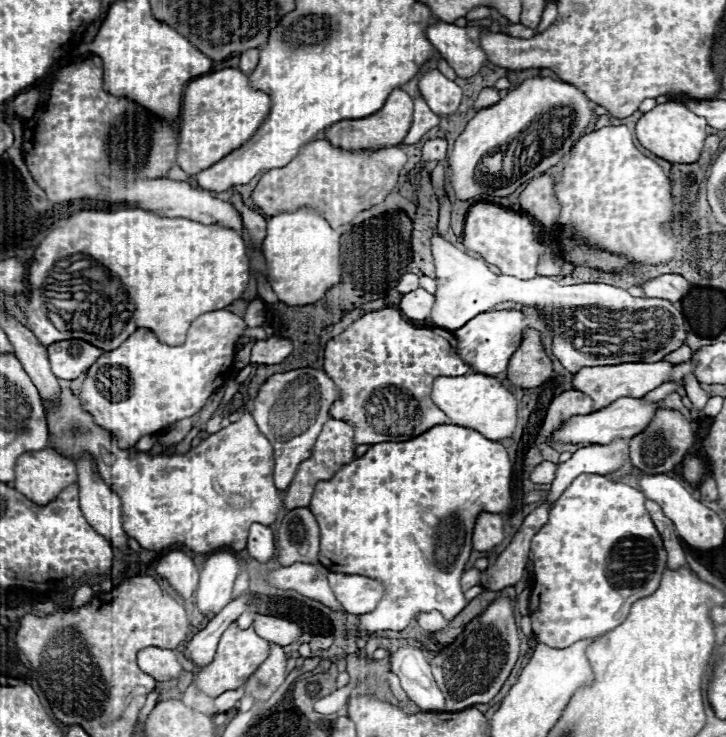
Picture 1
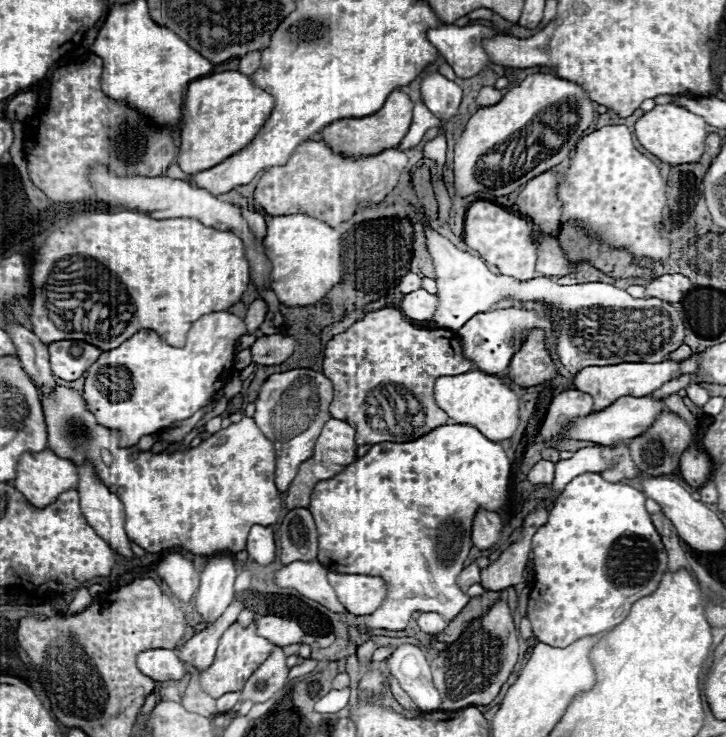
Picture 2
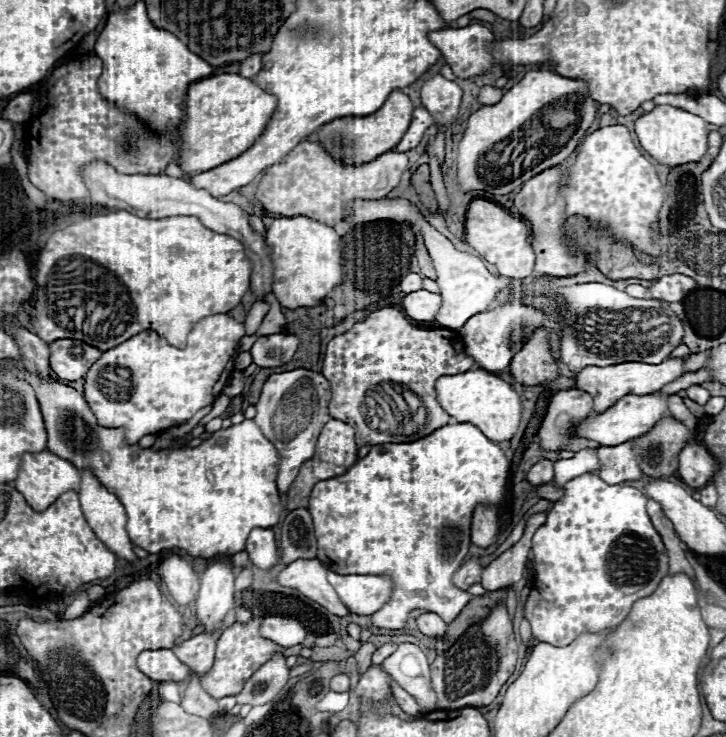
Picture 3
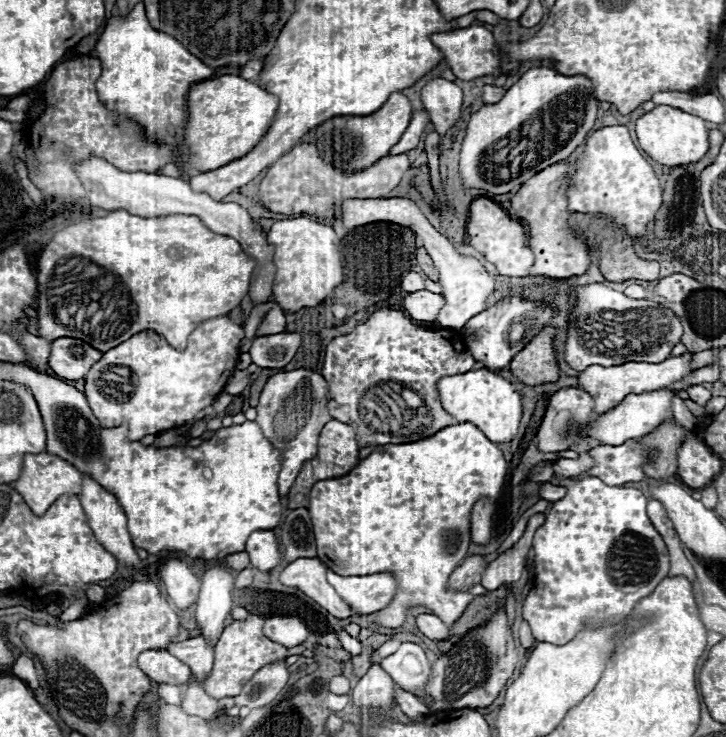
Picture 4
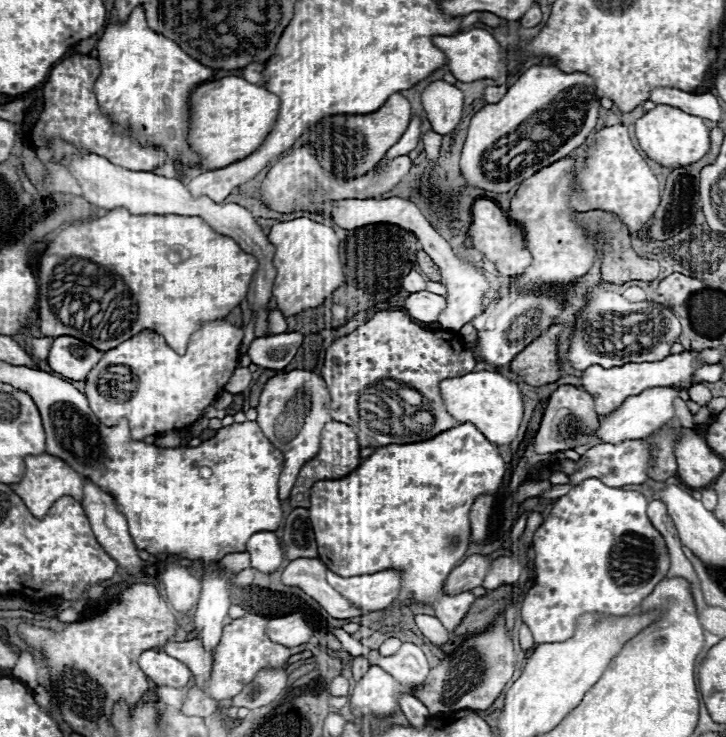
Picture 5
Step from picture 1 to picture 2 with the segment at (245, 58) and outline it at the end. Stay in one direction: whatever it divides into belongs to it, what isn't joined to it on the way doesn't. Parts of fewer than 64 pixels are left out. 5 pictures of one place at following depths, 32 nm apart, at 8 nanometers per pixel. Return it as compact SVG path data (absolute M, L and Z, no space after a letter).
M250 52L250 56L244 56L240 60L240 72L244 76L252 76L260 66L260 52Z

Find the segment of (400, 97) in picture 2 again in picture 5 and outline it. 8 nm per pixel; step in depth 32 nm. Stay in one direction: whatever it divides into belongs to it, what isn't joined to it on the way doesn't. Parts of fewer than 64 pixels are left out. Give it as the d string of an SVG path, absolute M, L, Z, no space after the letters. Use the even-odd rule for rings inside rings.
M392 94L382 108L370 114L336 114L322 118L314 128L310 128L304 146L312 146L320 166L332 172L338 178L356 178L364 176L384 158L386 150L394 146L404 130L408 128L412 114L410 102L400 96ZM314 142L314 144L312 144Z

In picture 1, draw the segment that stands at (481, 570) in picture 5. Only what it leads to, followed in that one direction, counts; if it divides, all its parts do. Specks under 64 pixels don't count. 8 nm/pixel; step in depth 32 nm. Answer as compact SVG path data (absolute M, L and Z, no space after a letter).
M468 568L464 574L462 574L462 590L468 590L472 588L474 584L480 584L480 570L478 568Z

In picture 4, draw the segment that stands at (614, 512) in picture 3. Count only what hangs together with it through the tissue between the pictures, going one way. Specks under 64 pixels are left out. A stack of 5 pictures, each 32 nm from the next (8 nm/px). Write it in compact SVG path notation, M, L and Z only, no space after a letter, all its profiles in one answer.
M554 475L550 483L568 486L568 492L564 498L554 502L544 524L534 534L532 548L536 554L536 584L522 604L522 618L528 622L536 642L566 644L580 632L586 620L590 620L592 626L600 626L604 622L618 622L630 616L634 606L652 594L660 580L666 578L670 562L662 536L646 516L648 498L640 490L606 486L594 476L571 480Z

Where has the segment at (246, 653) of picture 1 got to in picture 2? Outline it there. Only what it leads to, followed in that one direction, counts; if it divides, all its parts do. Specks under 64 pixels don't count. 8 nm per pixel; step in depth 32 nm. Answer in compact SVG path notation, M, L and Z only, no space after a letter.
M234 622L234 624L222 634L222 638L220 638L220 642L218 642L218 650L216 650L214 664L212 664L206 672L200 674L200 686L202 686L202 690L204 690L206 694L210 694L212 698L220 698L220 696L224 696L224 694L228 694L228 692L238 692L238 690L242 690L244 684L246 684L246 680L258 670L258 666L260 666L262 662L268 660L268 656L272 654L274 648L276 648L276 646L274 646L270 640L258 636L258 632L256 632L256 622L252 622L252 624L246 626L246 628L242 628L238 622Z

